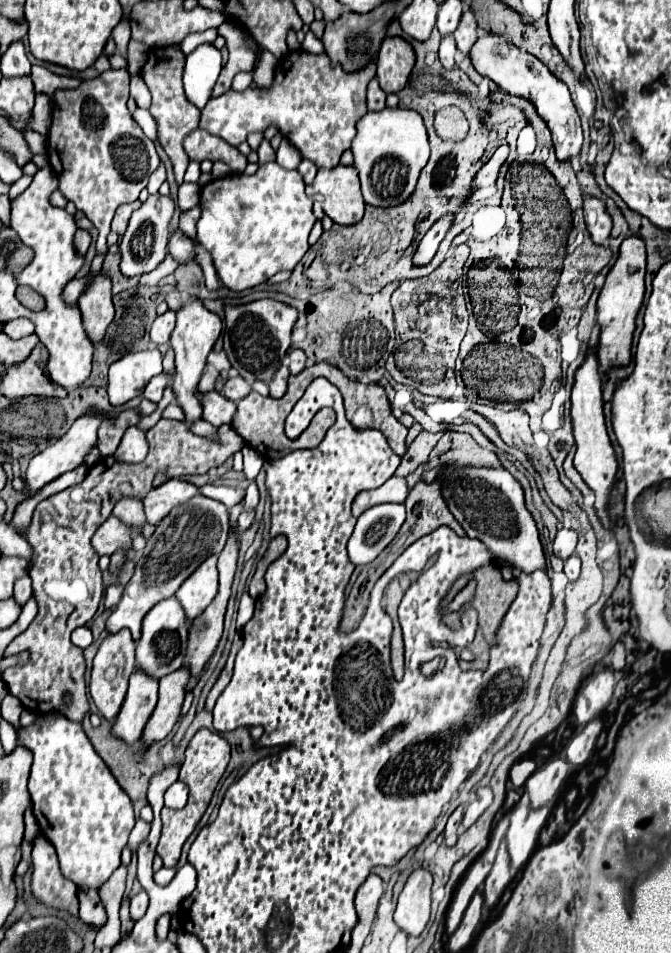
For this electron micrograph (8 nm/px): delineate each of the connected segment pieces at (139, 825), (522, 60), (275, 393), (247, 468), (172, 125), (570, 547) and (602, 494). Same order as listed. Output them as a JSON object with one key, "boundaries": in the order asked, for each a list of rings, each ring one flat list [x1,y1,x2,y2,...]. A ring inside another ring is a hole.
{"boundaries":[[[136,814,136,824,134,824,134,828,132,828,132,832,130,832,130,846,132,846,132,842,134,840,140,840,140,838,144,838,146,834,148,834,148,830,150,830,150,826,148,826,148,822,144,822,138,814]],[[482,34,474,48,470,50,470,60,480,76,490,78,496,82,502,90,514,96,524,96,528,98,540,116,548,122,548,128,552,132,552,142,554,142,554,152,558,160,574,160,580,154,582,148,582,128,580,128,580,118,574,108,574,102,570,98,570,92,564,82,552,76,552,72,532,54,526,50,516,48,510,44,504,36,498,34]],[[270,298,256,300,256,302,250,302,250,304,244,304,244,306,228,306,226,308,224,350,228,354,228,360,230,360,232,368,238,372,238,376,228,378,228,382,224,386,224,396,228,400,234,400,234,402,242,400,246,394,250,394,250,390,252,390,250,384,254,384,256,380,262,380,262,382,268,384,270,376,274,376,268,384,270,386,270,396,272,398,282,398,286,394,290,372,288,372,286,366,280,368,280,362,290,348,290,336,292,336,296,320,298,320,298,312,292,306,286,306,286,304,270,300]],[[250,446,242,448,243,472,248,480,254,480,262,468,262,458]],[[170,46,170,48,154,48,148,54,148,60,140,72,142,80,146,82,150,94,152,94,152,106,150,106,150,114,156,120,158,126,158,142,164,148,164,152,168,154,172,168,174,168,174,178,176,184,182,184,182,176,186,172,188,166,188,156,182,148,182,140,186,134,190,134,194,128,198,128,200,122,200,110,188,102,184,88,182,88,182,70,184,70,184,60,186,56,182,54,180,46]],[[560,528,558,534,556,534,556,538,554,538,554,556,566,560,574,552,576,542,578,542,578,534,574,530]],[[588,350,584,364,576,372,576,384,572,390,572,426,574,426,574,438,576,438,576,456,574,456,574,468,582,476,582,480,588,484,588,488,594,492,596,502,596,514,600,524,606,530,612,530,610,518,608,518,608,500,610,490,614,486,614,476,618,470,618,462,606,432,604,424,604,412,602,412,602,390,600,390,600,374,598,374,598,360,594,356,594,350]]]}

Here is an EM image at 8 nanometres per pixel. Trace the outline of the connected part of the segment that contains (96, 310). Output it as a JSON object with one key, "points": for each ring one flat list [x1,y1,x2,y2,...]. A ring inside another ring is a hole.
{"points":[[98,272,96,276,88,278,86,290,78,298,82,322,92,342,100,342,104,338,104,332,114,318,110,288,112,288,110,278,104,272]]}

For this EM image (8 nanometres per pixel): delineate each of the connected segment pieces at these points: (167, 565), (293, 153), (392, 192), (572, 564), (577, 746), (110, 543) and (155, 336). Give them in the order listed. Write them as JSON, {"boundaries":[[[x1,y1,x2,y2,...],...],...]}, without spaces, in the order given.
{"boundaries":[[[194,496,190,502,172,508,168,516,160,520,156,526,156,532,146,540,142,556,136,560,134,576,126,584,122,598,114,612,106,620,108,634,116,634,122,628,128,628,132,632,132,640,140,640,140,628,142,618,148,614,152,606,156,606,160,600,166,600,174,596,178,590,178,584,206,560,206,556,222,552,228,536,228,508,222,502,210,500,206,496]],[[282,138,282,144,276,150,276,162,286,170,294,170,294,168,298,168,300,160,302,160,300,152,286,138]],[[384,108,382,112,368,112,358,122,358,134,352,142,354,168,358,170,362,196,366,206,390,208,402,204,416,188,418,176,430,158,428,134,422,116,414,110]],[[572,554,566,562,564,562,564,572,570,580,576,580,580,576,580,558,576,554]],[[598,718,598,720,592,720,580,734,576,734,566,746,566,760,570,764,576,764,576,768,582,768,594,752,600,730,602,730,602,722]],[[114,514,96,530,96,534,92,536,92,546,96,548,96,552,108,554,112,556,116,550,124,548,130,550,132,538,130,538,130,530,126,528,126,524,122,520,118,520]],[[166,312,162,316,158,316,150,328,150,340,152,344,160,346,160,344,168,344,170,340,170,334,174,330,174,324,176,324,176,312]]]}

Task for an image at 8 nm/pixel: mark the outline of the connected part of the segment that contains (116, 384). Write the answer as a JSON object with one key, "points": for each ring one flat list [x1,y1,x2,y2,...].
{"points":[[152,348,144,352,130,352,110,366,108,400,112,406,122,406,140,396,152,376,162,372,162,354]]}

